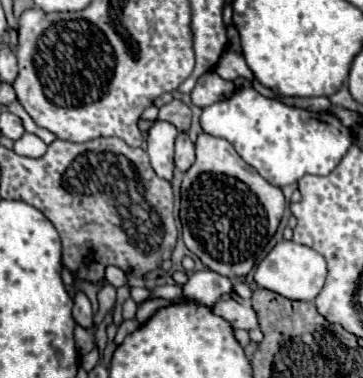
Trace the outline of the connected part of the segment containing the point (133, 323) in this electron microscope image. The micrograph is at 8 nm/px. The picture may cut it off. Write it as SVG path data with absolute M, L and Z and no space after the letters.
M136 319L124 320L117 329L117 333L114 340L115 344L120 345L128 334L134 332L139 327L140 324Z

